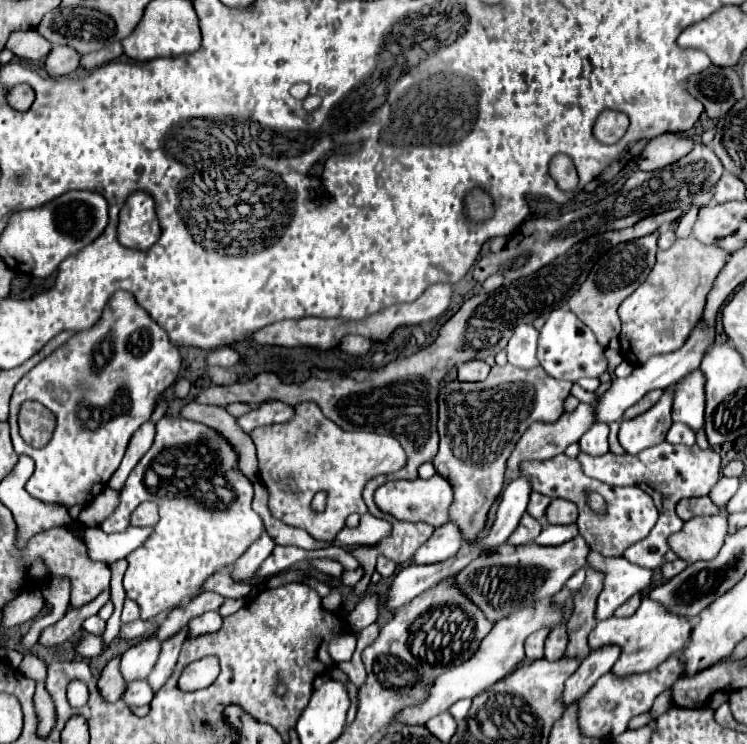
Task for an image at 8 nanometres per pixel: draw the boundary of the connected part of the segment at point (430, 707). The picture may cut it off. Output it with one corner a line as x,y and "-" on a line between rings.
537,602
533,608
521,608
521,612
513,612
513,616
509,616
505,620
499,620
493,626
493,630
483,638
477,652
469,660
461,662
459,666
455,666
455,668
451,668
443,674
439,674
435,678
435,682
431,684
431,688
429,688
429,696
419,704
403,708
395,716
395,722
403,724
403,726
425,726
429,718
447,712
457,700
475,698
477,694
481,694
483,690
487,690
489,686
493,686
495,682
499,682
501,678
511,674
521,664
521,660
523,660
523,642
531,632
535,632
539,628
545,628
545,626
553,628
553,626
559,624
559,620
561,620
561,608
551,606
549,602
547,604

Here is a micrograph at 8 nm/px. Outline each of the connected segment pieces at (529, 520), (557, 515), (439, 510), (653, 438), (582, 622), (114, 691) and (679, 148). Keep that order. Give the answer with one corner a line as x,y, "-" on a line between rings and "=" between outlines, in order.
525,514
525,516
519,520
517,530
509,536
507,542
509,542
509,544
529,544
529,542
533,542
533,540
539,536
539,532
541,532
541,522
535,520
533,516
=
553,500
545,512
549,524
575,524
577,520
577,506
569,504
569,500
=
439,474
431,476
429,480
415,478
415,480
391,480
377,488
375,492
375,504
379,510
391,514
397,520
407,522
425,522
433,528
449,522
449,506
453,502
453,490
451,484
441,478
=
665,392
657,406
633,420
621,422
619,442
629,454
639,454
641,450
665,440
667,428
671,426
671,398
673,394
=
587,568
587,580
581,590
573,596
573,612
567,618
569,646
565,650
565,658
577,658
579,662
591,652
587,646
587,636
595,628
595,602
603,586
603,576
593,568
=
117,656
101,672
97,688
99,688
99,694
103,696
105,702
117,702
121,698
121,694
125,692
125,686
127,684
119,672
119,656
=
661,134
651,138
645,148
639,152
637,166
639,170
659,170
677,162
693,150
693,140
679,134

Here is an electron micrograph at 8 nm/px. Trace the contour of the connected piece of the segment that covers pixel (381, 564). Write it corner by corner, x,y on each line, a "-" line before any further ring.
383,556
377,560
377,572
379,572
383,578
393,576
393,574
395,574
395,568
397,568
397,564
393,564
391,560
387,560
387,558
383,558

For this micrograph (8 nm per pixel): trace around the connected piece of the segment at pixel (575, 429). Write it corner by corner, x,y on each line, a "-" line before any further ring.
579,404
573,412
563,412
561,420
555,420
553,424
531,424
529,432
525,432
525,436
521,436
521,440
517,442
517,448
511,452
509,460
507,460
507,468
513,472
513,476
517,474
521,462
527,460
547,460
553,458
561,452
565,452
565,448
573,442
579,442
579,438
587,432
587,428
593,424
593,406
591,404

